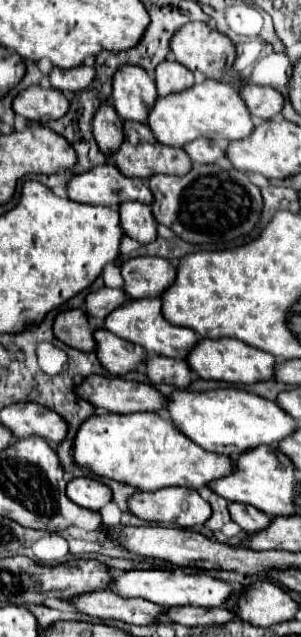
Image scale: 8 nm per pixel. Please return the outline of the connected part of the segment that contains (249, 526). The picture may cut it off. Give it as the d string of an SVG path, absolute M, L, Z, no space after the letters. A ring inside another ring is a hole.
M228 503L228 511L230 511L232 521L238 523L246 533L262 531L270 523L270 517L262 511L258 511L256 507L246 507L240 503Z

